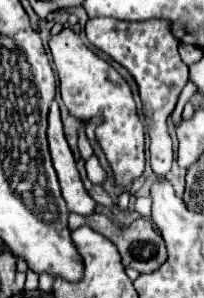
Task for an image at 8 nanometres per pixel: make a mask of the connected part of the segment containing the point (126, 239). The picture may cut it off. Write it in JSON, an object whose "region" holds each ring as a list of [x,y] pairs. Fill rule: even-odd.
{"region":[[[71,214],[71,216],[69,216],[69,228],[71,228],[71,230],[83,226],[83,222],[89,224],[93,230],[101,232],[103,236],[107,236],[107,238],[117,246],[125,268],[135,268],[135,270],[141,272],[141,274],[143,274],[143,272],[155,272],[155,270],[167,260],[165,242],[163,242],[161,234],[155,232],[151,220],[147,220],[147,218],[137,218],[137,220],[135,220],[133,224],[129,224],[129,226],[119,226],[119,224],[113,224],[113,222],[111,222],[107,216],[103,216],[103,214],[91,214],[91,216],[87,216],[87,218],[85,218],[85,216],[79,216],[79,214]]]}

